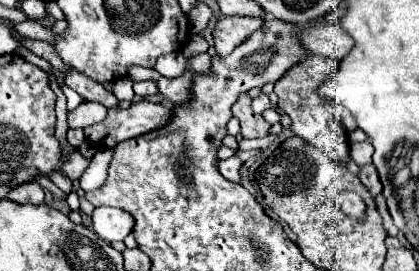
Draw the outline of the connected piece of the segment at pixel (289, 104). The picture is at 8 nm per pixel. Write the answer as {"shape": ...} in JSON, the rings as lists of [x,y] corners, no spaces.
{"shape":[[[307,55],[303,61],[293,65],[277,83],[275,83],[275,93],[279,97],[279,107],[291,117],[293,133],[323,151],[331,161],[343,163],[347,167],[349,163],[349,141],[347,141],[347,131],[341,125],[341,117],[333,111],[333,103],[325,101],[315,95],[315,87],[323,83],[335,69],[337,69],[335,59],[327,59],[321,55]]]}

